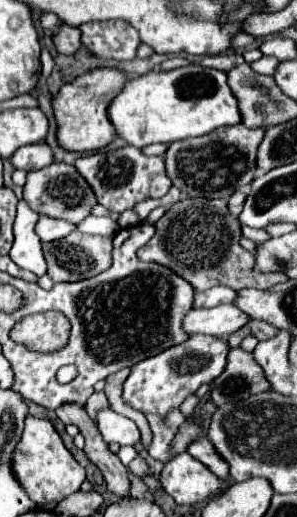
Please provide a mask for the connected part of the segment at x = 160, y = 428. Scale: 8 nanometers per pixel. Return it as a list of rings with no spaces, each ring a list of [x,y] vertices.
[[[144,414],[150,430],[152,430],[152,442],[148,444],[148,454],[156,460],[170,460],[170,442],[174,438],[174,432],[166,426],[166,416],[158,416],[158,414]]]

